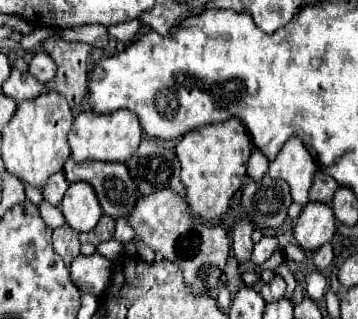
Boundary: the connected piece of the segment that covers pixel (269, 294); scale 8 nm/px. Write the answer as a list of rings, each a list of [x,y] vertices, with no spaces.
[[[276,276],[270,284],[262,284],[260,294],[264,296],[266,302],[278,302],[286,294],[286,282],[282,276]]]

